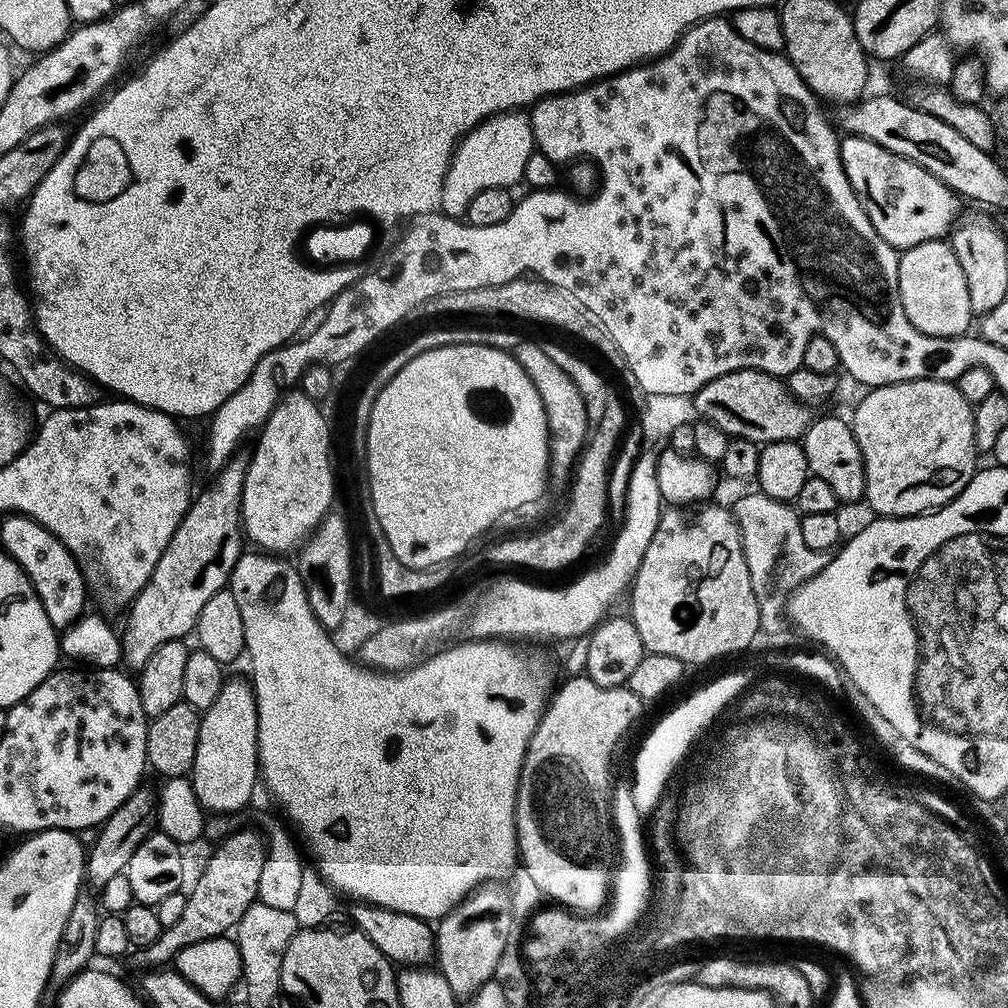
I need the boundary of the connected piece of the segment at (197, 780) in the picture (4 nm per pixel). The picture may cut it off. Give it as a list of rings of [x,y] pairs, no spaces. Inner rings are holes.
[[[225,679],[218,698],[203,709],[200,718],[198,754],[194,754],[190,779],[200,807],[214,814],[236,814],[239,808],[247,809],[250,792],[258,780],[256,693],[245,680]]]

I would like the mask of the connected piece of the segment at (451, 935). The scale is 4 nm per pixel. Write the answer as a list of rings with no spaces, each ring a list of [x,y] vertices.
[[[454,908],[439,921],[434,932],[434,956],[438,964],[440,960],[440,975],[446,978],[450,990],[458,998],[472,998],[483,984],[497,975],[496,967],[503,952],[500,951],[500,936],[492,936],[492,932],[496,932],[492,924],[484,924],[484,932],[480,932],[480,924],[472,924],[472,920],[468,920],[468,912],[458,912]]]

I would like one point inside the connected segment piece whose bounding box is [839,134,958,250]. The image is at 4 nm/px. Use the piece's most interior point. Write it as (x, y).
(906, 204)

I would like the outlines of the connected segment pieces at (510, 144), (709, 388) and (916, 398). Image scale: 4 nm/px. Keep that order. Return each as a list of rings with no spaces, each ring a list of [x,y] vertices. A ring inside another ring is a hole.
[[[527,111],[498,112],[480,121],[475,128],[465,132],[452,149],[452,157],[441,184],[439,211],[448,216],[463,217],[474,194],[482,194],[482,190],[491,188],[511,189],[512,184],[521,183],[528,159],[533,154],[532,122]]]
[[[753,368],[722,374],[706,382],[694,394],[696,416],[718,426],[730,438],[749,440],[758,446],[782,442],[799,441],[808,425],[812,423],[813,413],[801,400],[797,400],[783,379],[759,372]]]
[[[911,380],[910,382],[898,382],[897,384],[887,384],[881,388],[873,388],[865,391],[865,396],[861,398],[860,405],[856,408],[856,413],[850,416],[852,433],[860,447],[860,453],[864,459],[864,495],[863,499],[868,500],[870,507],[876,511],[875,515],[880,518],[899,518],[902,516],[918,516],[925,512],[930,512],[941,508],[944,504],[949,504],[958,493],[967,486],[973,476],[978,471],[976,456],[978,449],[974,442],[974,411],[973,405],[962,396],[955,383],[946,380]]]

